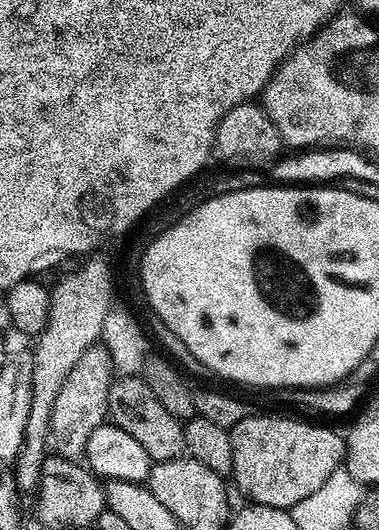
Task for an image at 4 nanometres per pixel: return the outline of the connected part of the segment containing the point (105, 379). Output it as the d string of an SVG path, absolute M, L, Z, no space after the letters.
M97 345L82 353L82 361L70 369L70 377L66 377L62 393L58 393L54 401L50 443L55 454L73 461L83 456L86 441L90 441L90 433L94 433L94 429L98 429L108 419L108 398L113 378L112 359L105 346Z

